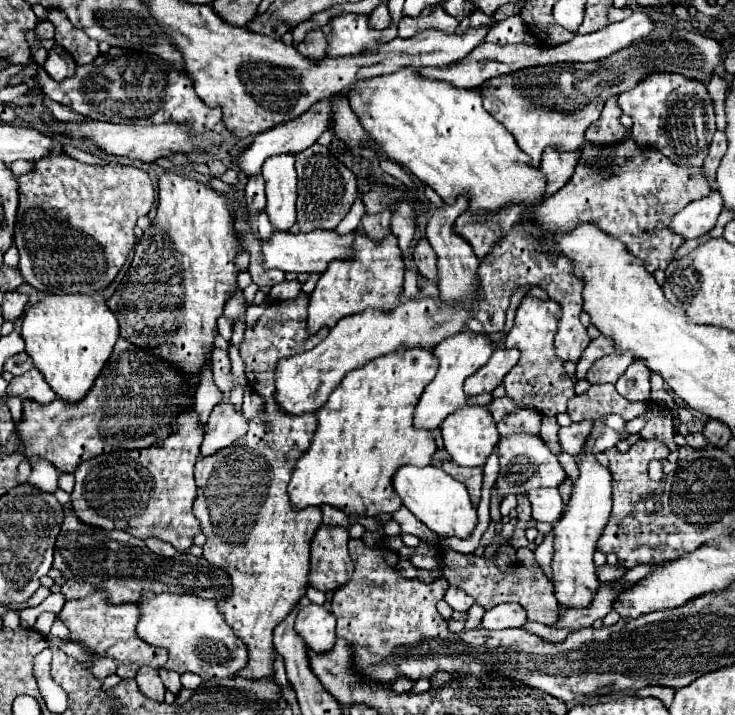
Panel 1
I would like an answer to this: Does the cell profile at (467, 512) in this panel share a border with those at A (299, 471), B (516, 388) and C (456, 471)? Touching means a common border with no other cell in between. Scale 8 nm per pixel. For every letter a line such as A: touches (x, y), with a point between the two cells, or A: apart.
A: touches (393, 475)
B: apart
C: touches (462, 483)

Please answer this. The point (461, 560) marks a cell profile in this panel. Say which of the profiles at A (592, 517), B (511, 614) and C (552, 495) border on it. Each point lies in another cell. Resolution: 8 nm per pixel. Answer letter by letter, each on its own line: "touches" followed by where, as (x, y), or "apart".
A: touches (554, 593)
B: touches (511, 602)
C: apart

